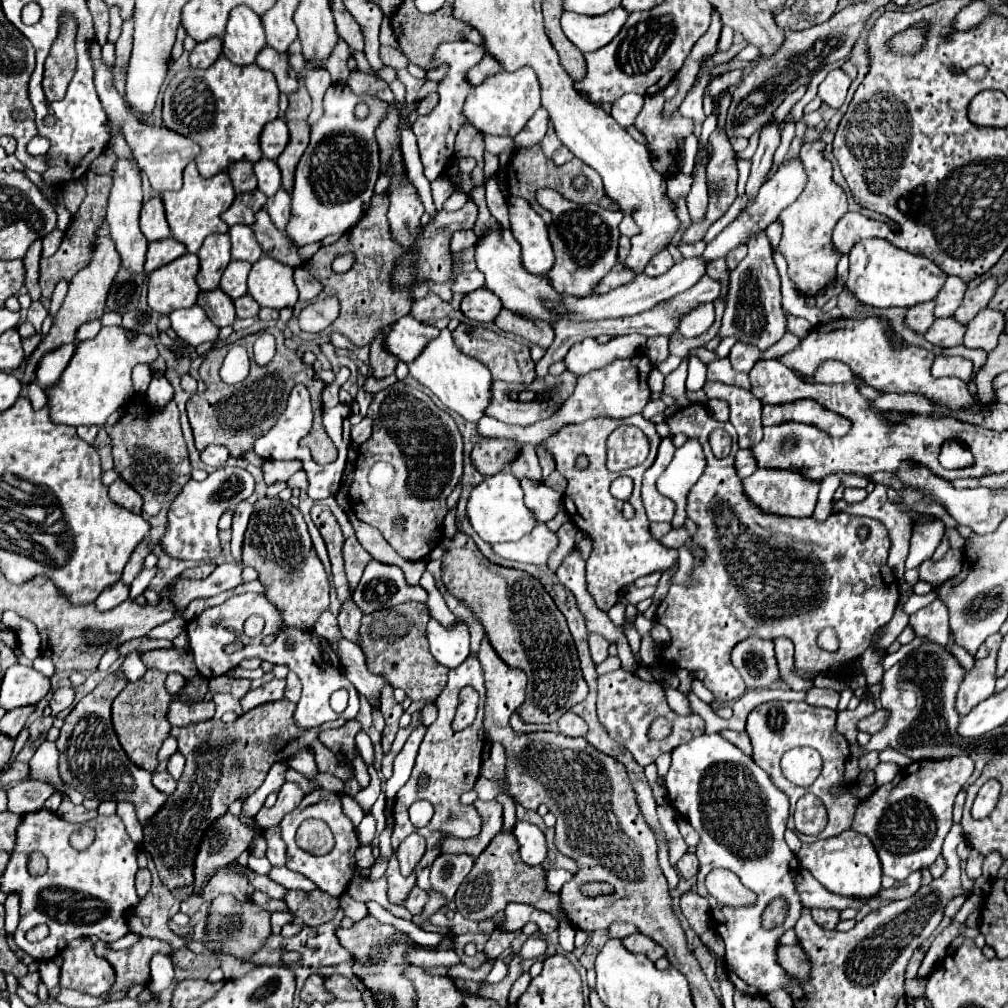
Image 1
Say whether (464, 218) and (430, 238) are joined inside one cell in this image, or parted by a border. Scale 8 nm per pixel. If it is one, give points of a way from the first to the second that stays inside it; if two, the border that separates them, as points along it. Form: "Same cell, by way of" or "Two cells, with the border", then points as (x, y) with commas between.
Same cell, by way of (444, 220)

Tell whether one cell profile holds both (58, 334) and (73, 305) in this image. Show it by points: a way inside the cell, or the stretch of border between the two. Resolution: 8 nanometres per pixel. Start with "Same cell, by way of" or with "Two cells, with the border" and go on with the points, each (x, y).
Same cell, by way of (69, 321)

